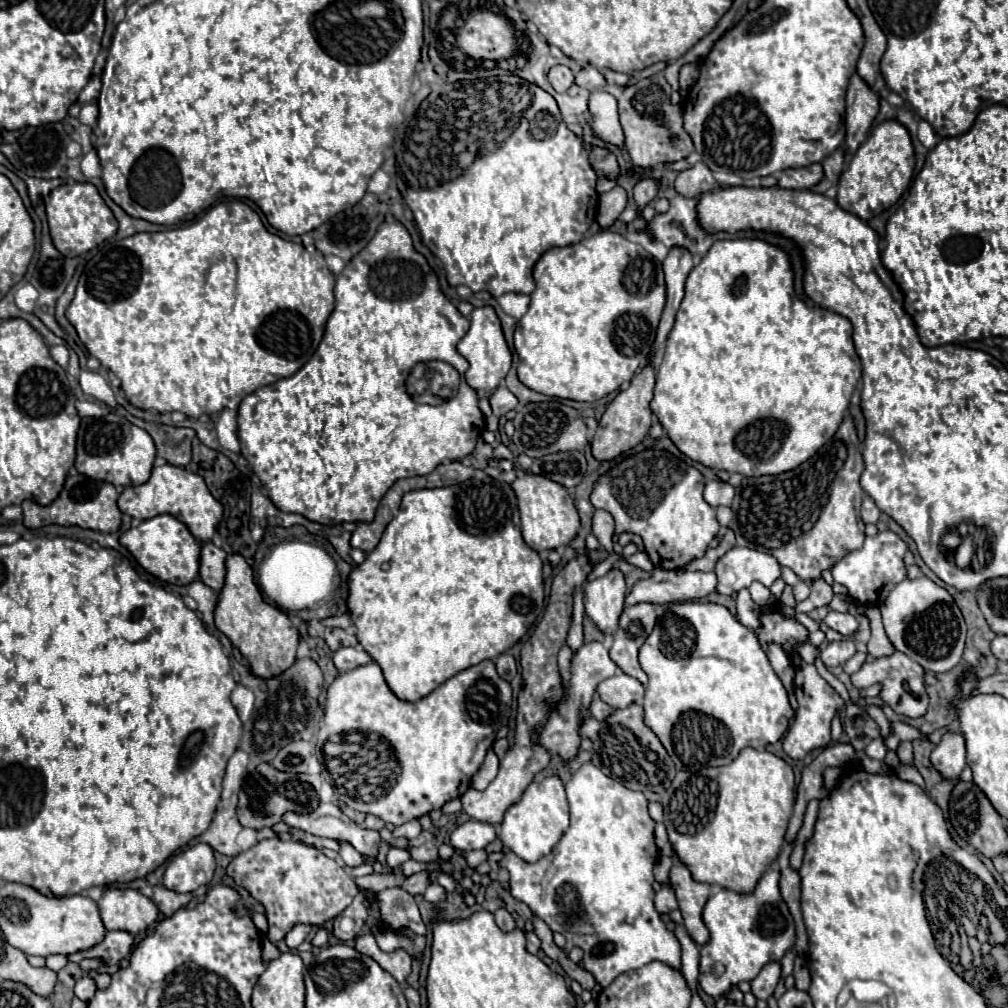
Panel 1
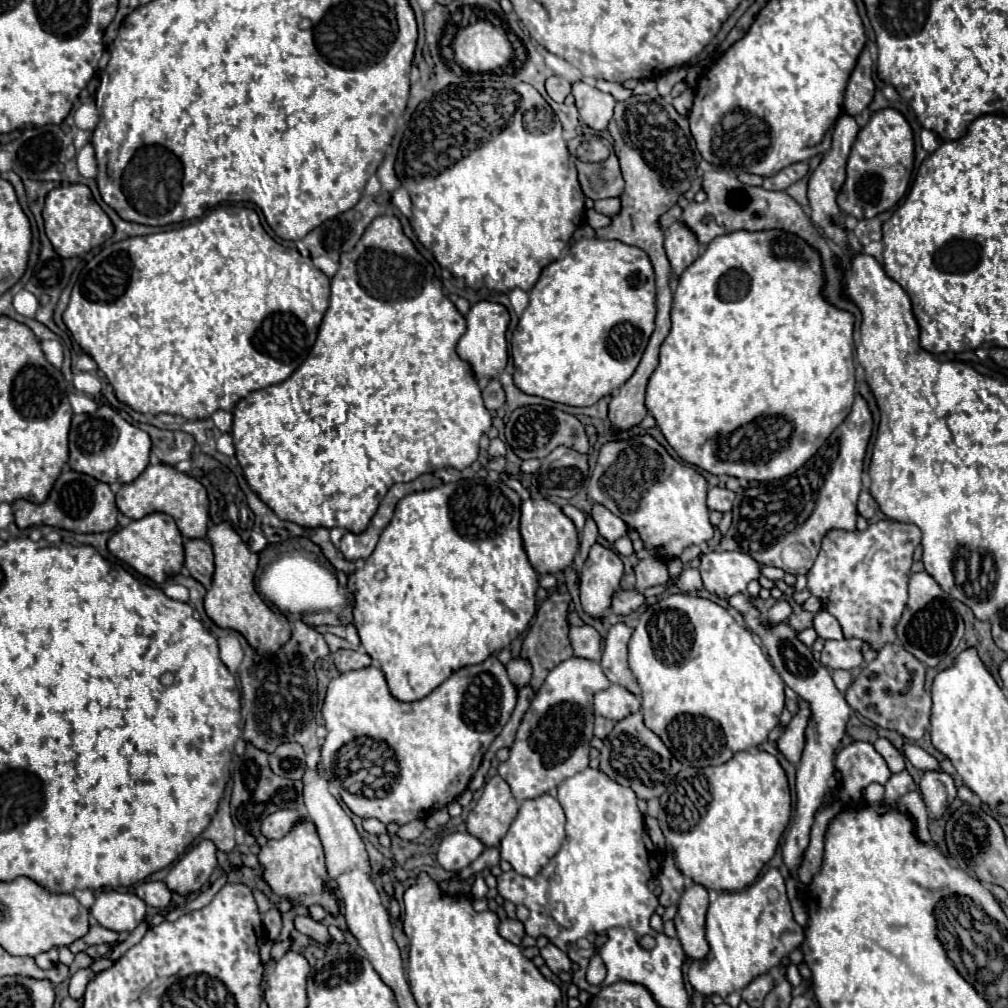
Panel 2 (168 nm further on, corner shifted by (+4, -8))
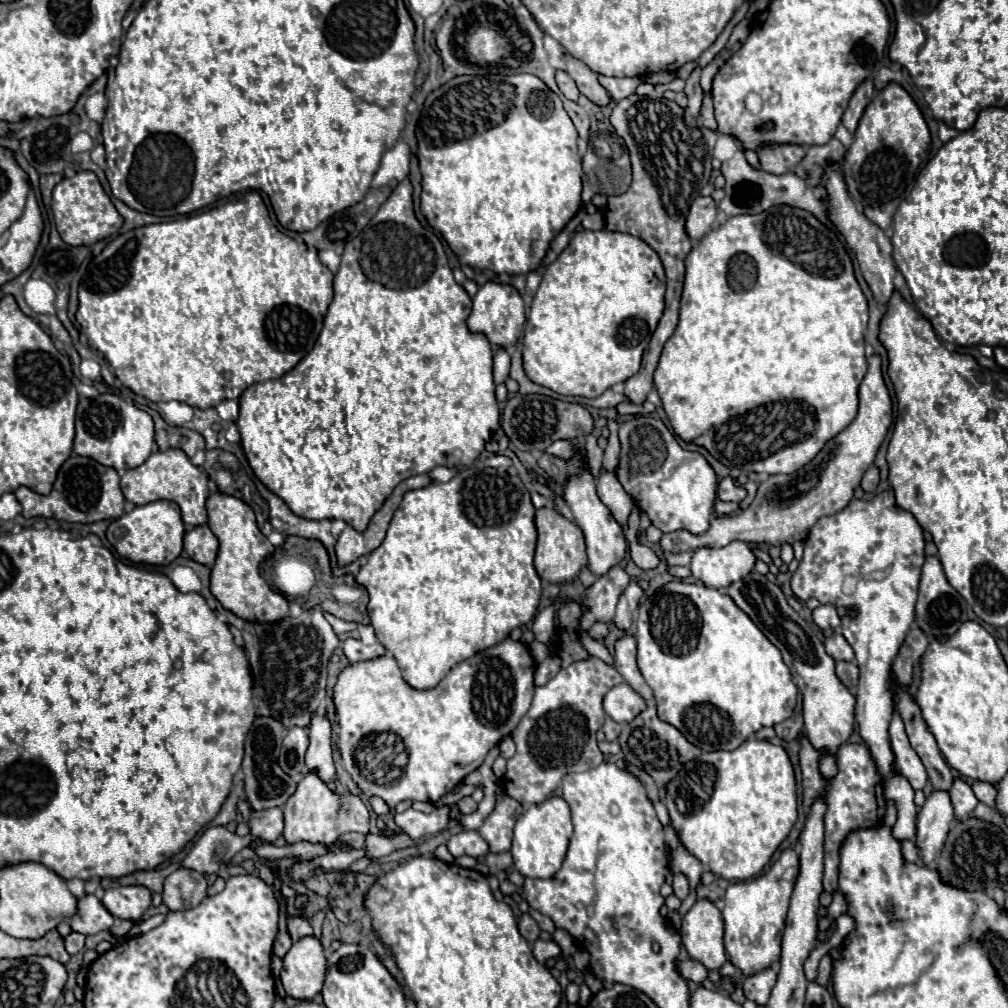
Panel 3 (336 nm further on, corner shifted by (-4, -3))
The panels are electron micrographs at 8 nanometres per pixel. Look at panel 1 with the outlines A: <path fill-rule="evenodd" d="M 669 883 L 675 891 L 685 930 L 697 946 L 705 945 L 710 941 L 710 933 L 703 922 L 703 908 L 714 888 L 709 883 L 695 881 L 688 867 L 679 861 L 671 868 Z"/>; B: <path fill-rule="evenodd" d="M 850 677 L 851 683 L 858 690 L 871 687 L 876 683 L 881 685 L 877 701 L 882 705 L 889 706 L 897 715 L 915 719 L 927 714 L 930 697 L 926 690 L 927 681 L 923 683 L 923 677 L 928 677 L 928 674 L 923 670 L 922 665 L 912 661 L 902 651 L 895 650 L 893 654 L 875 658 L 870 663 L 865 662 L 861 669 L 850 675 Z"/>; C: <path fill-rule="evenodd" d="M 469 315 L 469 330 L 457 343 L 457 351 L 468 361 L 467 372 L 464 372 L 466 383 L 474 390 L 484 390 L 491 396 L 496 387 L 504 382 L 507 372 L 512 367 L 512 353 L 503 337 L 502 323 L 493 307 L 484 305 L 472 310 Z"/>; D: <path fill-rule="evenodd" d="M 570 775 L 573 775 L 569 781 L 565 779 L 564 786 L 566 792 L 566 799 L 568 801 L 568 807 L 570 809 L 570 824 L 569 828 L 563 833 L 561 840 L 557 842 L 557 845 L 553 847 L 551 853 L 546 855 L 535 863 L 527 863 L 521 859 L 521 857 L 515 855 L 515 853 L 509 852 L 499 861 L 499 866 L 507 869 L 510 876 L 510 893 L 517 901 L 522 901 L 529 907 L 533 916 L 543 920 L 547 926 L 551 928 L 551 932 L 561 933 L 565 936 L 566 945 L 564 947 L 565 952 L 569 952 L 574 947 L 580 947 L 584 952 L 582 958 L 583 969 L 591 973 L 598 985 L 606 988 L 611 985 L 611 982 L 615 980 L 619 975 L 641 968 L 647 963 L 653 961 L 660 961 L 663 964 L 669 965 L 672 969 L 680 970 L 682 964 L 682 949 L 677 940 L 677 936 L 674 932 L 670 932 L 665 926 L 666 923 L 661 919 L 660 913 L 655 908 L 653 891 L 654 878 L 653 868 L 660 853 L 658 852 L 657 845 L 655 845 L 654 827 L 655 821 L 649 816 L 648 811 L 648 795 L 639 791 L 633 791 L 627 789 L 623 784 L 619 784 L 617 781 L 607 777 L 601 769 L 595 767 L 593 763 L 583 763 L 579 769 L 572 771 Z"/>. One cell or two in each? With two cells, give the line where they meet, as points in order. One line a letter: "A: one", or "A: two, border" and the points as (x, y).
A: one
B: one
C: one
D: one

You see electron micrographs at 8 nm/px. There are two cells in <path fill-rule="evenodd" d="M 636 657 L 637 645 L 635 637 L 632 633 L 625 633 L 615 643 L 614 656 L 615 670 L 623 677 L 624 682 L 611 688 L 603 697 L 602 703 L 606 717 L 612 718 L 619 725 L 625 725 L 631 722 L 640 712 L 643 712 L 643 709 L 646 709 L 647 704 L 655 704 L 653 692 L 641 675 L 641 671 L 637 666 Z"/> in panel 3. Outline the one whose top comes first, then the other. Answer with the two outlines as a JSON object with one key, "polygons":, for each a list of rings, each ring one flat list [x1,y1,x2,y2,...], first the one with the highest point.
{"polygons":[[[625,633,615,643,614,667,623,681,629,684,647,704,655,704,654,695,637,666,637,645,632,633]],[[625,682,611,688,603,697,602,704,606,717,619,725,631,722,647,707,646,700]]]}

